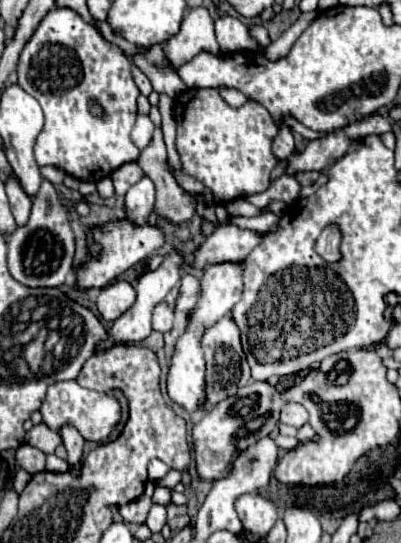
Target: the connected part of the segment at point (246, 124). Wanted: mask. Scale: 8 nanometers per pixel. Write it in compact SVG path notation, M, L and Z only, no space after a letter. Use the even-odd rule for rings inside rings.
M191 88L179 96L177 122L177 150L183 170L211 188L215 200L231 202L269 188L269 174L277 164L271 146L279 126L261 104L249 100L241 108L231 108L217 90Z

